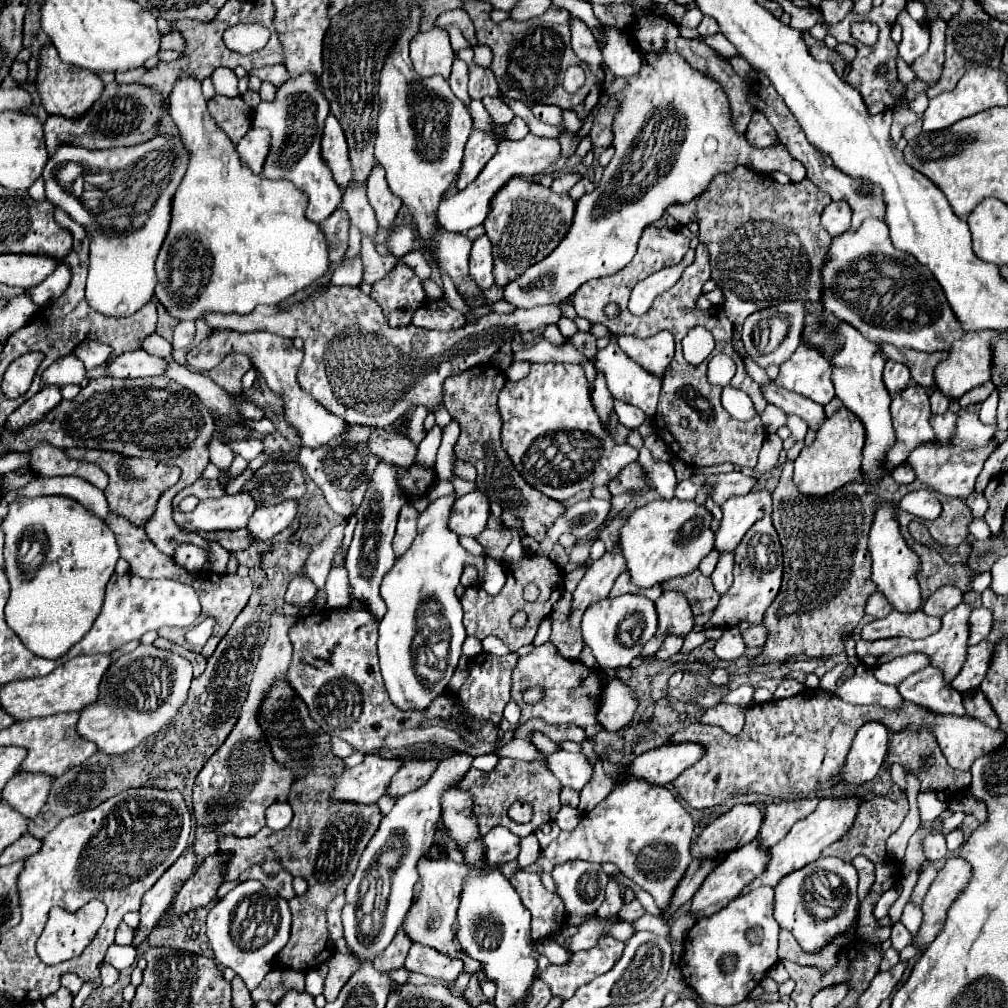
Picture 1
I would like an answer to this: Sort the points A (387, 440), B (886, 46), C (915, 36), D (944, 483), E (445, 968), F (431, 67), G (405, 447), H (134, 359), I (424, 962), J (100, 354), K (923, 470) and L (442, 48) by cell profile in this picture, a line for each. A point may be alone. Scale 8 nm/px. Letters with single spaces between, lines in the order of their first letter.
A G
B
C
D K
E I
F L
H
J

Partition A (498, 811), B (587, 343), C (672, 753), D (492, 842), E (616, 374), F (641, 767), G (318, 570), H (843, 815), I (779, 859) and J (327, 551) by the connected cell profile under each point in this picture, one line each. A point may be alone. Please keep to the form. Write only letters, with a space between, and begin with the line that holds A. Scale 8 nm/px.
A
B
C F
D
E
G J
H I

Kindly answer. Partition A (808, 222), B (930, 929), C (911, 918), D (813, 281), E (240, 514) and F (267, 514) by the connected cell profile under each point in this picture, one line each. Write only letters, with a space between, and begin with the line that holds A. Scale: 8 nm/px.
A D
B
C
E
F

